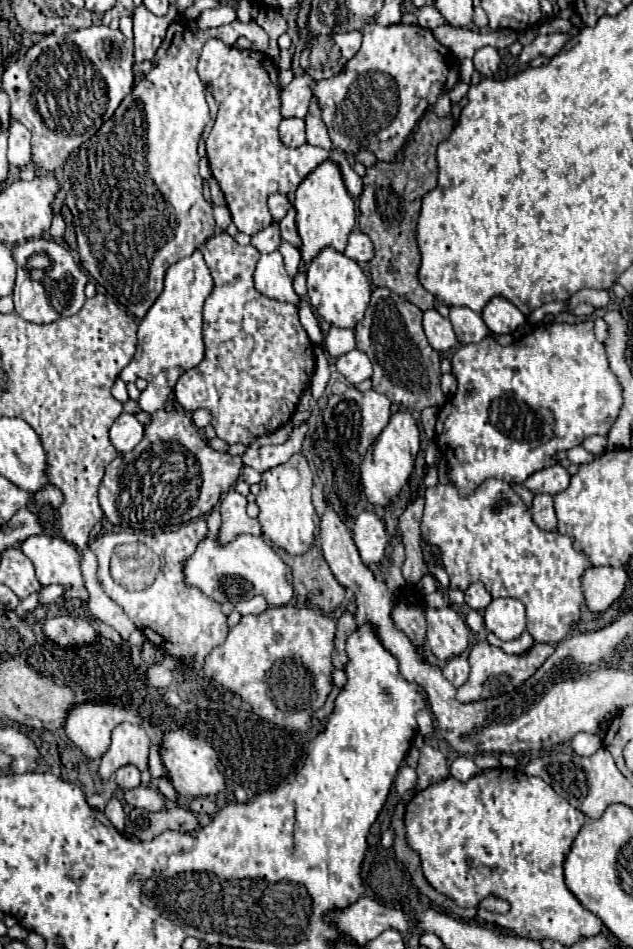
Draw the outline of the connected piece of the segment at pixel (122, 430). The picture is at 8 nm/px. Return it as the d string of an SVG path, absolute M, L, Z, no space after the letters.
M120 414L110 428L110 440L120 454L134 450L134 446L142 440L142 436L144 426L130 414Z

